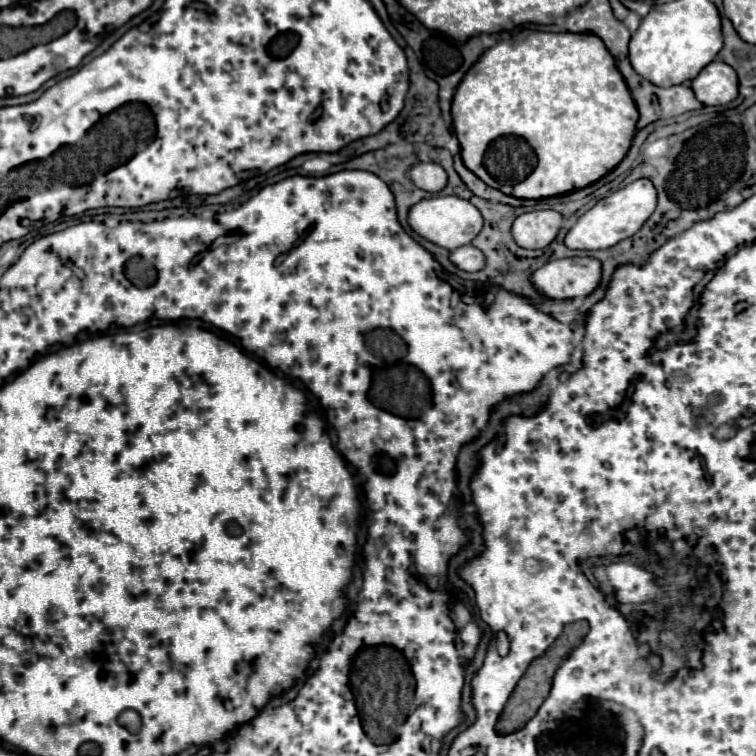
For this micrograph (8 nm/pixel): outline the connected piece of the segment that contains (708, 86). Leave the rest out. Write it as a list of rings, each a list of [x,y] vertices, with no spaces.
[[[713,61],[691,81],[691,89],[703,105],[727,105],[737,99],[737,73],[731,65]]]

